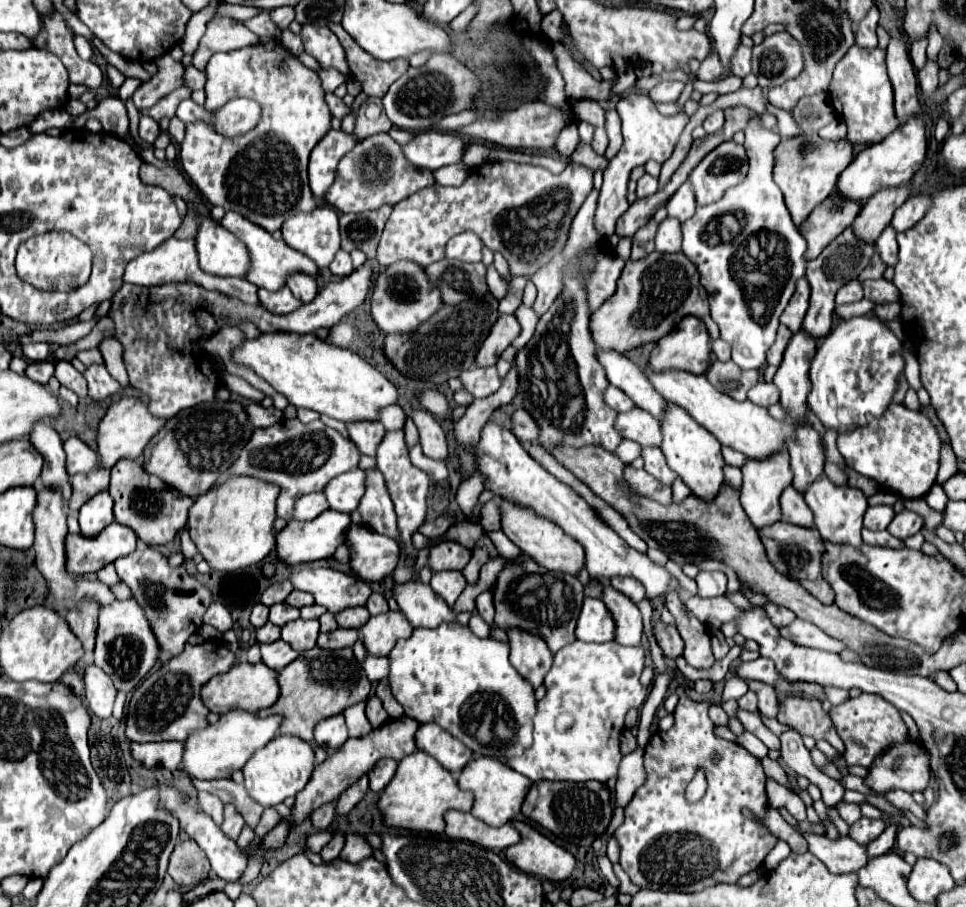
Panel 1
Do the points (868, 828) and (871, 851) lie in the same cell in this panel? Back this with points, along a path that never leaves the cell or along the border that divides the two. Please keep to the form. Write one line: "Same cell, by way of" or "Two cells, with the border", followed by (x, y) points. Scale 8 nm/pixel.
Two cells, with the border (866, 846), (868, 846), (872, 841), (874, 841), (874, 839), (877, 839), (884, 832), (884, 829), (887, 827), (887, 825)

